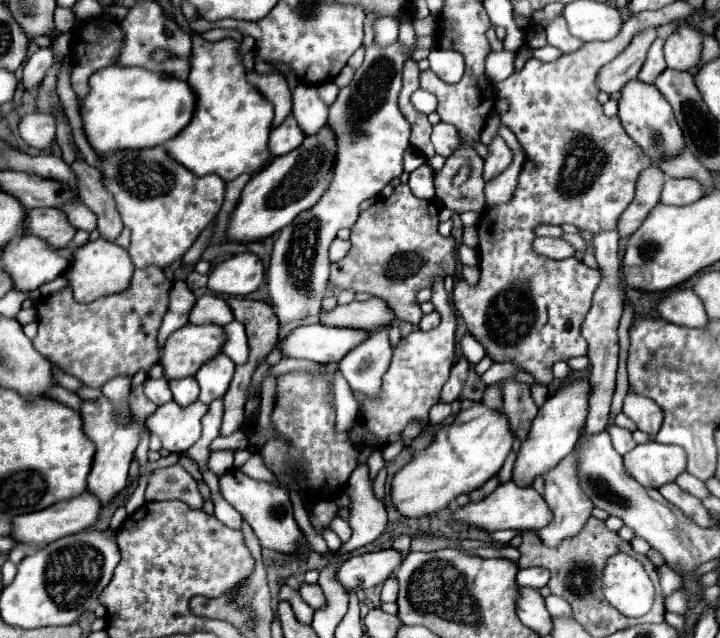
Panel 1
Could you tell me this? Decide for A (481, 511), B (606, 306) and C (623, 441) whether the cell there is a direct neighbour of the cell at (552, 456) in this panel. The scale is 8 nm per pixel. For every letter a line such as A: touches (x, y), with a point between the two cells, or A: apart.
A: touches (520, 485)
B: touches (589, 404)
C: apart

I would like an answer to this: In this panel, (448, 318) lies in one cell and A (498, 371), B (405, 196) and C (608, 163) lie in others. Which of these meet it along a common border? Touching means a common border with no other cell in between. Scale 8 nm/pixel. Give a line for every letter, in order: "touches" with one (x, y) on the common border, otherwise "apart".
A: apart
B: touches (435, 276)
C: touches (452, 304)

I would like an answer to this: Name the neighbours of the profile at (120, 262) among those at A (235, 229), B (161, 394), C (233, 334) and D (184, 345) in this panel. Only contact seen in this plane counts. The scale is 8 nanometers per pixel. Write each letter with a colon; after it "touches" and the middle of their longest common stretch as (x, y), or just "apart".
A: apart
B: apart
C: apart
D: apart

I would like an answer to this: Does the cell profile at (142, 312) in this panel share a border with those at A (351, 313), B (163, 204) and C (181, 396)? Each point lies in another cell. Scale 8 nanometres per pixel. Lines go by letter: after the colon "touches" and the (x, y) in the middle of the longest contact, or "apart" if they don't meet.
A: apart
B: touches (149, 266)
C: apart

